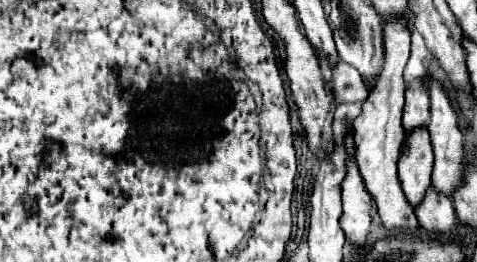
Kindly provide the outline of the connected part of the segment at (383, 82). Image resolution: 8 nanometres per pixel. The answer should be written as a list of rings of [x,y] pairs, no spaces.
[[[389,19],[385,23],[385,65],[383,71],[371,89],[363,113],[359,119],[353,121],[355,127],[355,161],[359,165],[361,177],[365,179],[365,187],[371,193],[373,201],[379,207],[379,217],[389,231],[397,231],[397,227],[419,227],[419,221],[413,213],[413,207],[407,203],[403,189],[399,187],[397,177],[397,159],[401,153],[401,145],[405,139],[401,115],[403,115],[403,103],[405,103],[405,79],[403,69],[409,61],[411,53],[411,29],[409,23],[403,23],[403,19]]]

